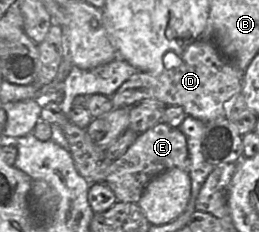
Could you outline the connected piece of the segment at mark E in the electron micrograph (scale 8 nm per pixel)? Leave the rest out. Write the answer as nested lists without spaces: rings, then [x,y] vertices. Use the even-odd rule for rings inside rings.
[[[159,122],[139,134],[127,151],[111,163],[105,184],[115,193],[118,202],[138,203],[146,185],[154,177],[172,168],[190,172],[187,140],[179,128]]]

